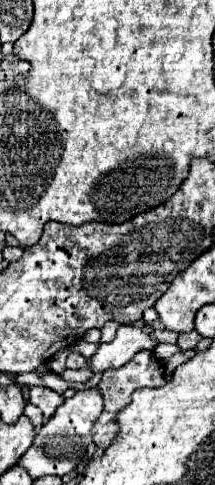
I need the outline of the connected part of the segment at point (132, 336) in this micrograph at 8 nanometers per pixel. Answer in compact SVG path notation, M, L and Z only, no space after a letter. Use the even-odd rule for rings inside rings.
M119 326L117 336L111 344L99 344L99 350L91 358L93 372L105 372L109 368L121 368L129 362L137 352L149 350L153 352L159 342L147 334L141 326Z

